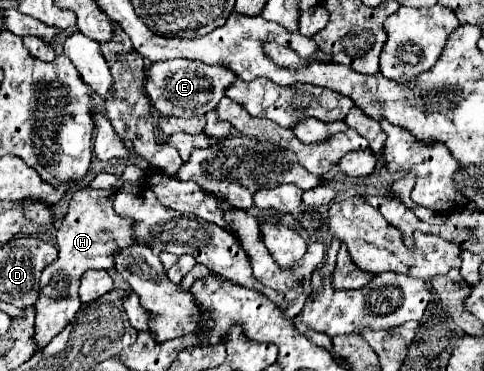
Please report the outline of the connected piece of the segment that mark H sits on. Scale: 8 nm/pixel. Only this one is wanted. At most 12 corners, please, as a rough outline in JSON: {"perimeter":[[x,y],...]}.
{"perimeter":[[79,189],[41,275],[35,343],[81,309],[79,279],[137,241],[113,189]]}

